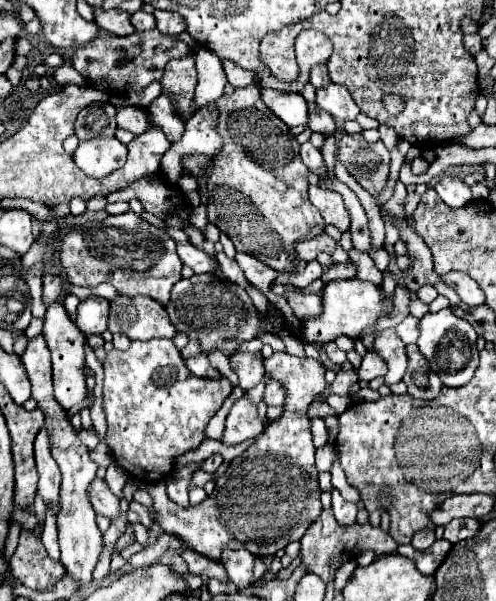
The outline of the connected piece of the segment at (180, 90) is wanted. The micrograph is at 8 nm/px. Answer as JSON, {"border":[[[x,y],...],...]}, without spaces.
{"border":[[[191,52],[187,58],[171,60],[165,66],[165,74],[161,78],[161,84],[165,92],[177,96],[177,110],[179,116],[191,116],[191,100],[193,90],[197,86],[197,68],[195,68],[195,52]]]}

